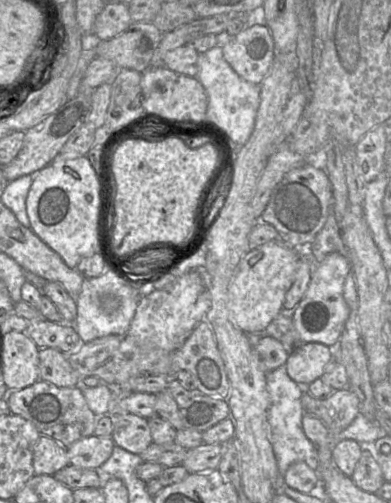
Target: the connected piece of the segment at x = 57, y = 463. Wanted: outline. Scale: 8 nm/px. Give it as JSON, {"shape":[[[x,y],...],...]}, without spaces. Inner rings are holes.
{"shape":[[[41,435],[33,453],[35,475],[54,475],[68,465],[67,449],[56,440]]]}

